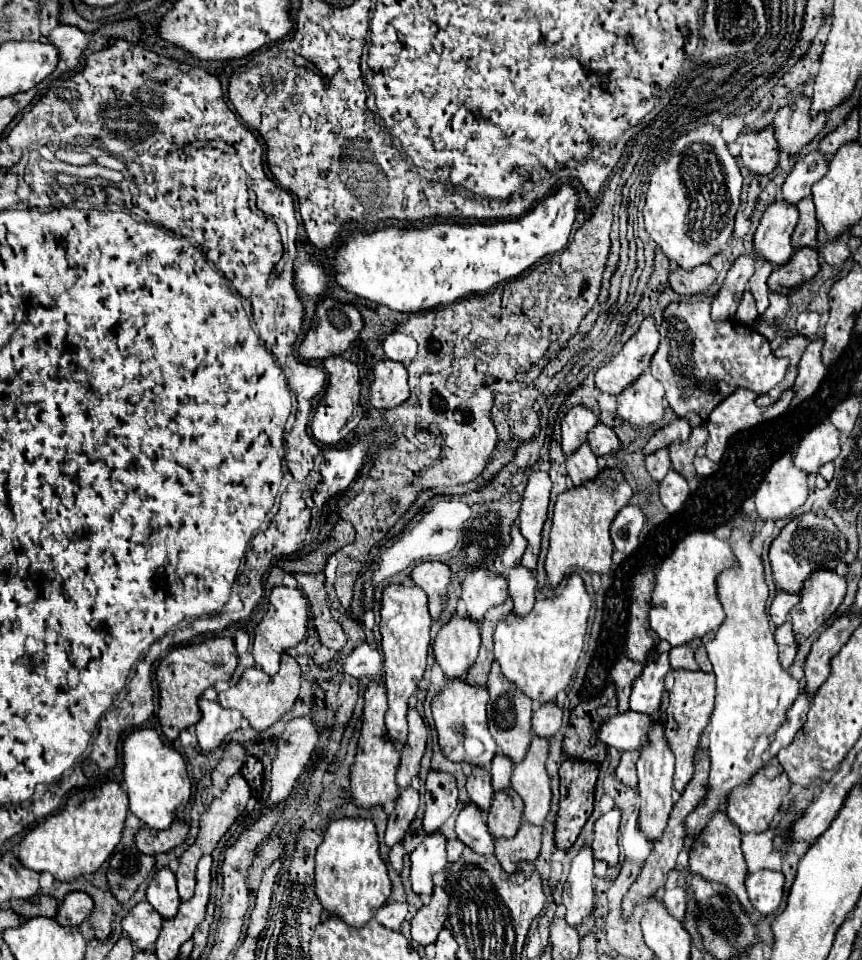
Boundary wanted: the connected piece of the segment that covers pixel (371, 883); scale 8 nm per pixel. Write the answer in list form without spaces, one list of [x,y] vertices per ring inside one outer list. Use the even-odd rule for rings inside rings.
[[[338,819],[328,825],[324,841],[316,849],[316,885],[314,887],[322,907],[330,915],[338,915],[342,921],[346,921],[352,927],[364,927],[374,917],[374,913],[386,903],[392,885],[388,879],[386,865],[378,855],[376,827],[370,819]]]

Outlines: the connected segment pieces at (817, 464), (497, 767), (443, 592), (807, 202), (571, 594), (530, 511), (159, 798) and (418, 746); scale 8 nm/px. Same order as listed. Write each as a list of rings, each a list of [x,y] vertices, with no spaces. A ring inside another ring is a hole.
[[[826,419],[808,433],[798,443],[798,449],[794,453],[794,465],[808,475],[816,475],[820,467],[828,461],[834,461],[840,453],[840,443],[838,443],[838,429]]]
[[[498,753],[492,761],[490,773],[492,773],[492,787],[494,791],[506,791],[510,787],[510,777],[512,777],[512,761],[506,761],[506,757],[502,757],[502,753]]]
[[[440,561],[418,563],[412,571],[412,581],[428,595],[428,607],[434,621],[442,621],[442,609],[448,599],[450,567]]]
[[[806,197],[796,207],[800,211],[800,219],[798,219],[798,225],[792,233],[792,247],[794,249],[816,247],[818,223],[816,223],[816,217],[814,217],[814,203],[812,203],[810,197]]]
[[[572,573],[558,597],[536,599],[534,609],[524,619],[514,615],[502,619],[494,631],[494,659],[504,677],[532,701],[540,705],[552,703],[556,695],[568,687],[574,675],[576,661],[584,647],[590,607],[592,601],[582,577]]]
[[[532,473],[528,477],[528,485],[524,489],[524,499],[522,499],[522,509],[518,517],[518,525],[522,535],[528,539],[526,553],[522,557],[522,565],[536,575],[536,563],[538,563],[538,553],[540,553],[540,533],[546,521],[548,513],[548,501],[550,501],[550,477],[548,473]]]
[[[136,729],[124,739],[122,761],[130,811],[150,829],[168,829],[190,801],[192,783],[188,779],[184,757],[174,747],[166,745],[154,729]]]
[[[416,709],[408,711],[408,727],[410,727],[410,733],[408,733],[408,741],[402,749],[400,769],[396,775],[396,783],[400,789],[410,787],[412,781],[420,775],[420,761],[426,751],[426,737],[428,737],[426,723],[422,721],[422,717],[418,715]]]

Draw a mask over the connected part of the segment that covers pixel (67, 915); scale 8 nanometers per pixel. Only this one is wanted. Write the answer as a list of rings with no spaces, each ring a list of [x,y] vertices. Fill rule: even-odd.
[[[74,891],[70,895],[64,897],[64,901],[58,907],[58,915],[56,921],[62,927],[80,927],[92,913],[94,909],[94,901],[88,893],[82,891]]]

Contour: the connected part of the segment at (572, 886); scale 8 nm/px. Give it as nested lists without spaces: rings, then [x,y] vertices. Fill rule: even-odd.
[[[586,845],[578,851],[578,855],[572,859],[570,875],[564,883],[562,903],[566,905],[566,923],[570,927],[578,927],[586,917],[592,915],[596,905],[596,893],[594,893],[594,871],[592,871],[592,849]]]

